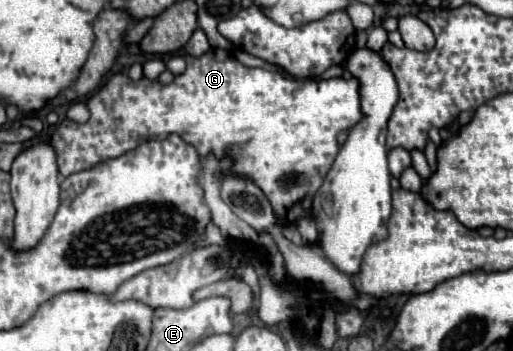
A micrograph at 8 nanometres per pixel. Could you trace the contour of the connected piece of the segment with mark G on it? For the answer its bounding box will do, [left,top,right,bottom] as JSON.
[51,49,363,211]

